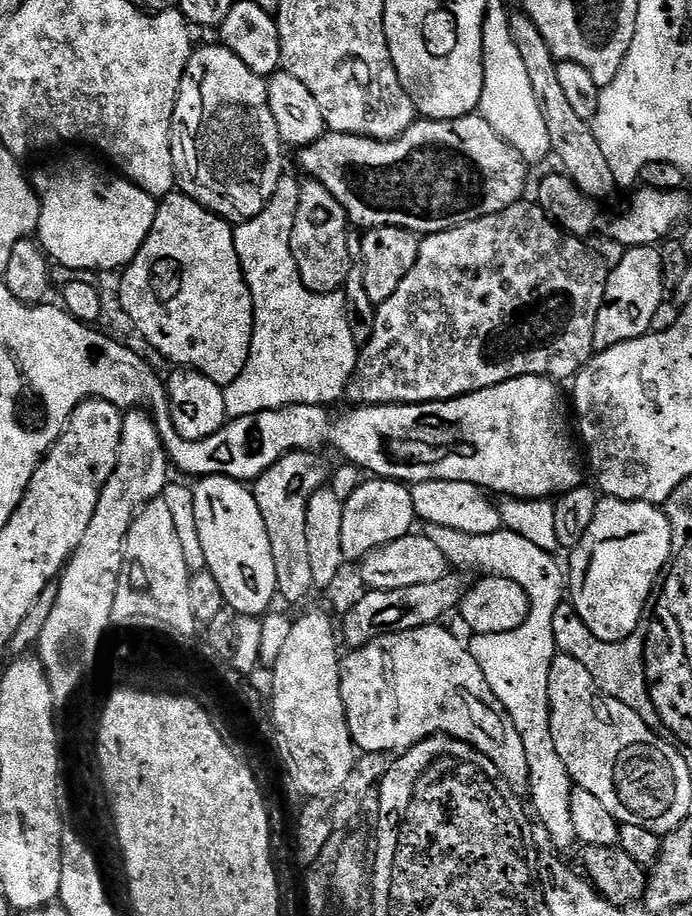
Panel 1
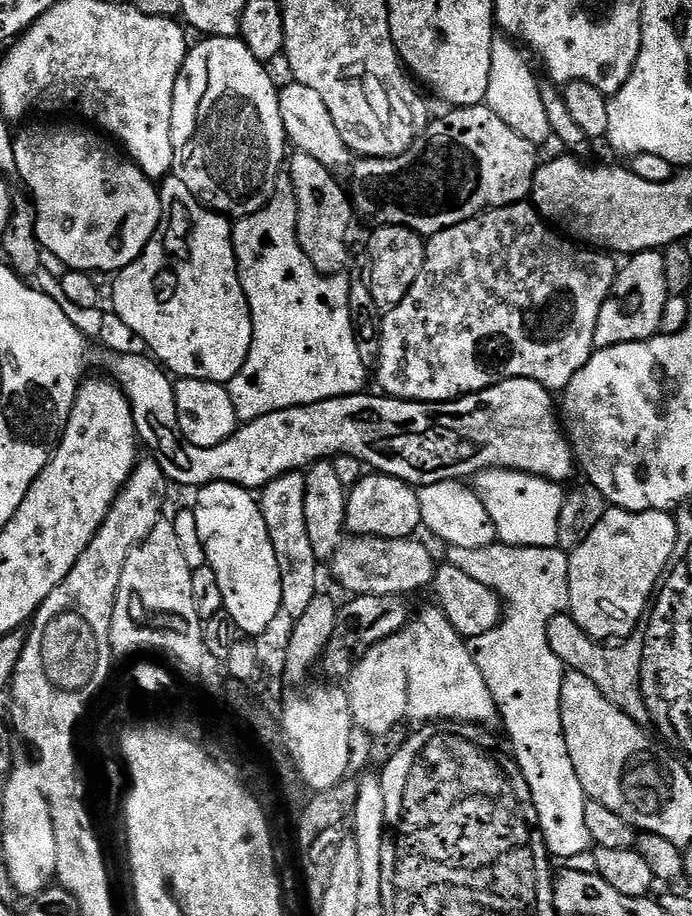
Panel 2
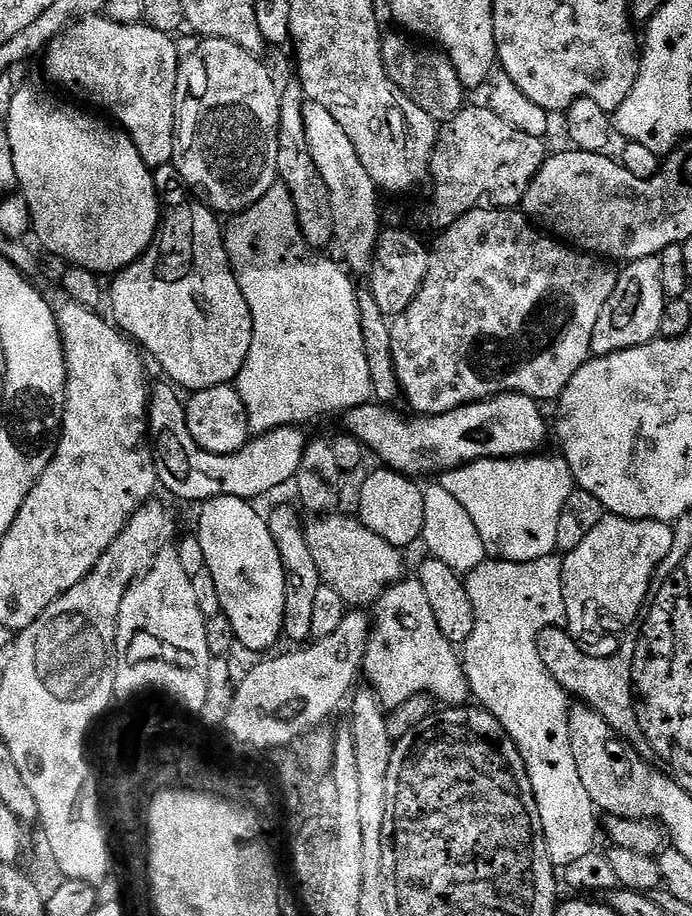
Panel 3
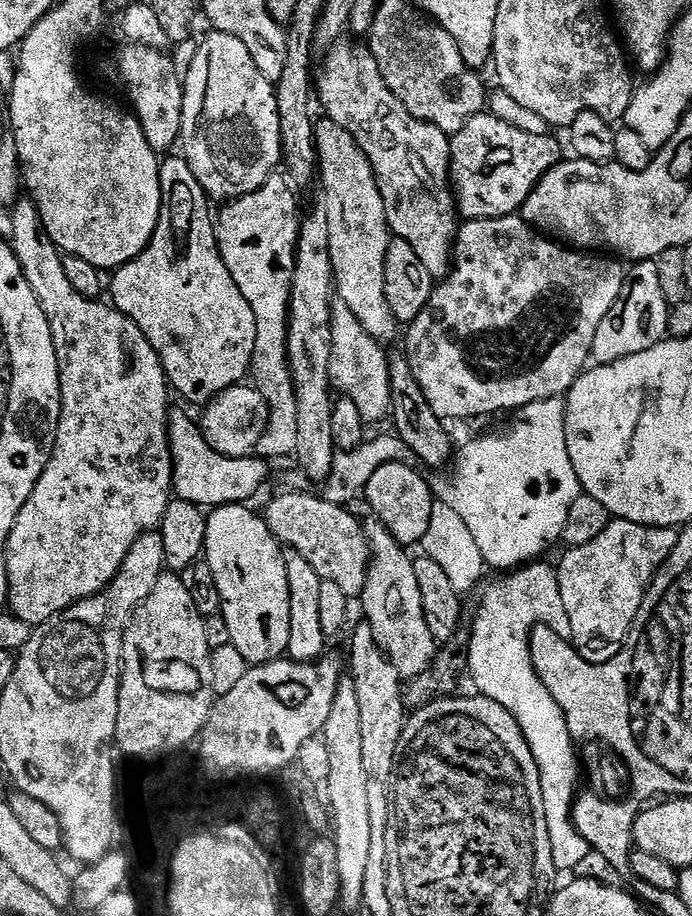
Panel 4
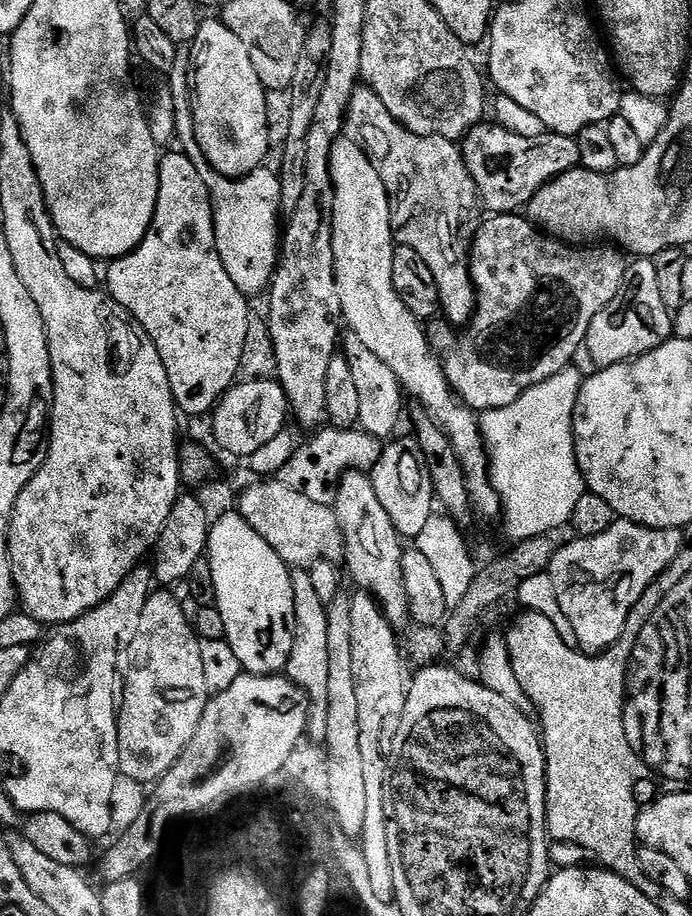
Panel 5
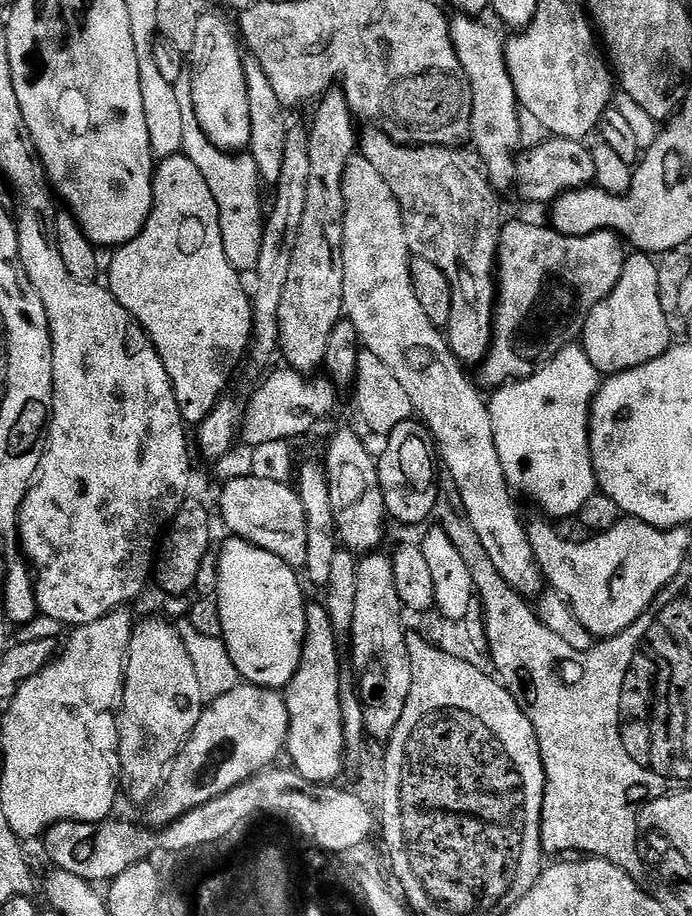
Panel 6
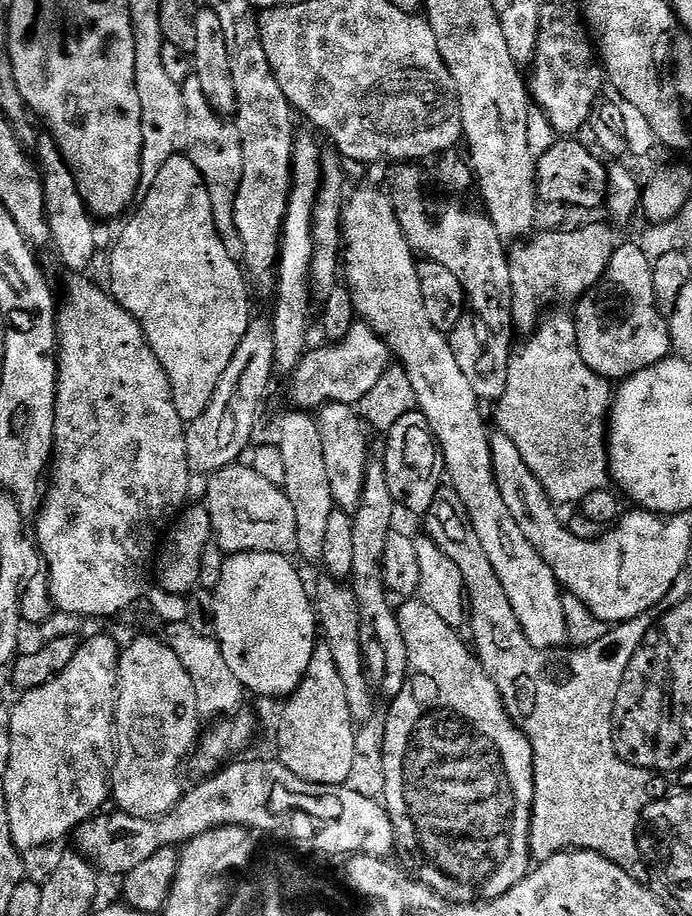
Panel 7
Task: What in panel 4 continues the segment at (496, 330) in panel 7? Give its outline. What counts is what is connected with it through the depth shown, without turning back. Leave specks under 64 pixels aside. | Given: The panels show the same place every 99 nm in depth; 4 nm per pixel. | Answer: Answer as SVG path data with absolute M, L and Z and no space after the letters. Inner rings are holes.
M337 42L323 53L324 65L319 65L314 88L318 93L318 104L324 107L323 115L329 120L338 122L358 142L366 154L376 176L376 185L384 199L384 209L391 235L398 240L410 242L414 254L434 278L448 275L452 262L452 250L458 231L458 209L456 198L450 183L450 136L438 130L438 126L427 124L425 120L414 118L398 102L396 95L388 89L382 78L382 70L372 56L371 47L359 48L356 44Z

